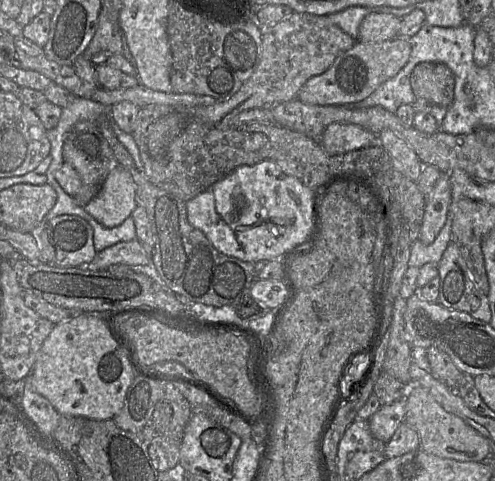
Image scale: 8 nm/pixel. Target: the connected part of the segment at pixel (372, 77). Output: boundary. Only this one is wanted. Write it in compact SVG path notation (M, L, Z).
M395 37L383 42L357 42L339 54L322 74L309 78L297 99L313 105L354 104L373 93L382 83L394 77L409 61L411 44L406 38Z

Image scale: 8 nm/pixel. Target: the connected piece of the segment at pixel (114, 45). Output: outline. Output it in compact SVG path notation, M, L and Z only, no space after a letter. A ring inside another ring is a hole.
M101 10L98 16L98 25L93 38L83 56L91 61L94 54L100 51L110 51L115 54L122 54L123 34L117 30L117 25L113 24L105 12Z

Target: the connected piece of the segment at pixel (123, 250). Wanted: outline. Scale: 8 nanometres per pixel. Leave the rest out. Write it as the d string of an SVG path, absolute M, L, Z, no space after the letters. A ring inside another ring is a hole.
M135 239L119 242L96 253L92 263L97 268L108 268L117 264L129 266L148 266L151 256L147 254L141 243Z

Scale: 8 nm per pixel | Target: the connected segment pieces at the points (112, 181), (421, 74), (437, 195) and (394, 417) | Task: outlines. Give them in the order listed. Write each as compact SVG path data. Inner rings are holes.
M117 166L108 175L98 194L83 208L100 224L113 228L131 217L137 204L131 173Z
M417 64L410 75L410 84L416 98L431 105L448 108L454 100L455 78L445 64Z
M441 173L433 190L427 197L418 240L431 244L444 226L452 203L448 174Z
M405 399L382 405L369 419L369 427L373 437L387 444L404 421L405 411Z

